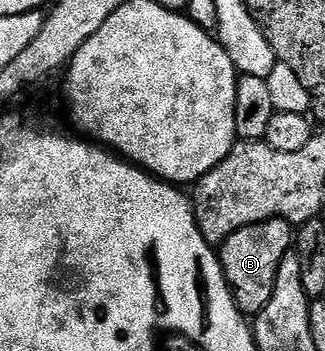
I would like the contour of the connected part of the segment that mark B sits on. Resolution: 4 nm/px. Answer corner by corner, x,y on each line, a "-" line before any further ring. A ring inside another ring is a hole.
270,219
245,229
237,229
218,248
217,258
223,267
223,276
227,279
230,295
235,308
244,317
254,317
269,301
273,291
277,269
284,255
293,247
293,227
286,219

